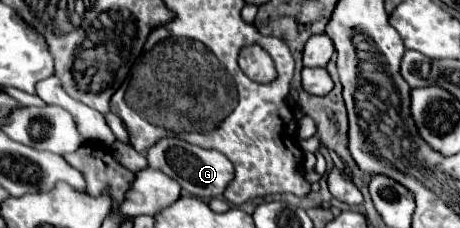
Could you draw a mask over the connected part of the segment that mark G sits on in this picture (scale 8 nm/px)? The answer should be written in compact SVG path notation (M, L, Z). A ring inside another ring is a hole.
M160 138L154 146L146 150L146 160L150 168L168 174L172 180L176 180L182 186L184 192L188 192L190 196L198 196L198 198L210 200L210 198L222 196L228 182L234 178L234 166L224 154L220 154L218 150L198 148L180 138Z

